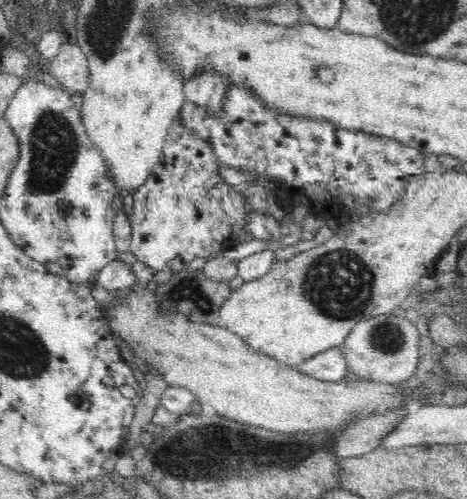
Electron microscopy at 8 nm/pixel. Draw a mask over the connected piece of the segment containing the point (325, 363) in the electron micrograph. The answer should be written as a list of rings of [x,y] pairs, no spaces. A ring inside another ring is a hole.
[[[340,346],[314,355],[296,368],[303,374],[327,382],[337,382],[348,375],[348,366]]]

